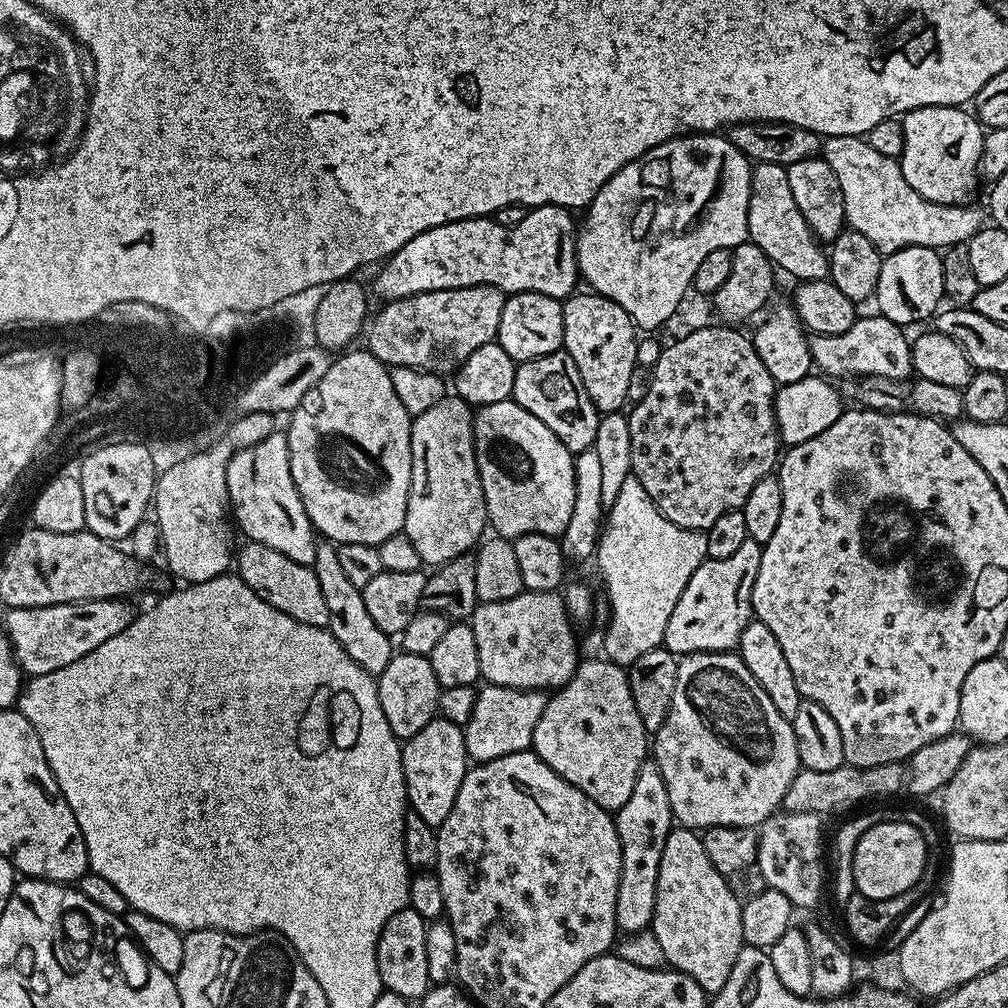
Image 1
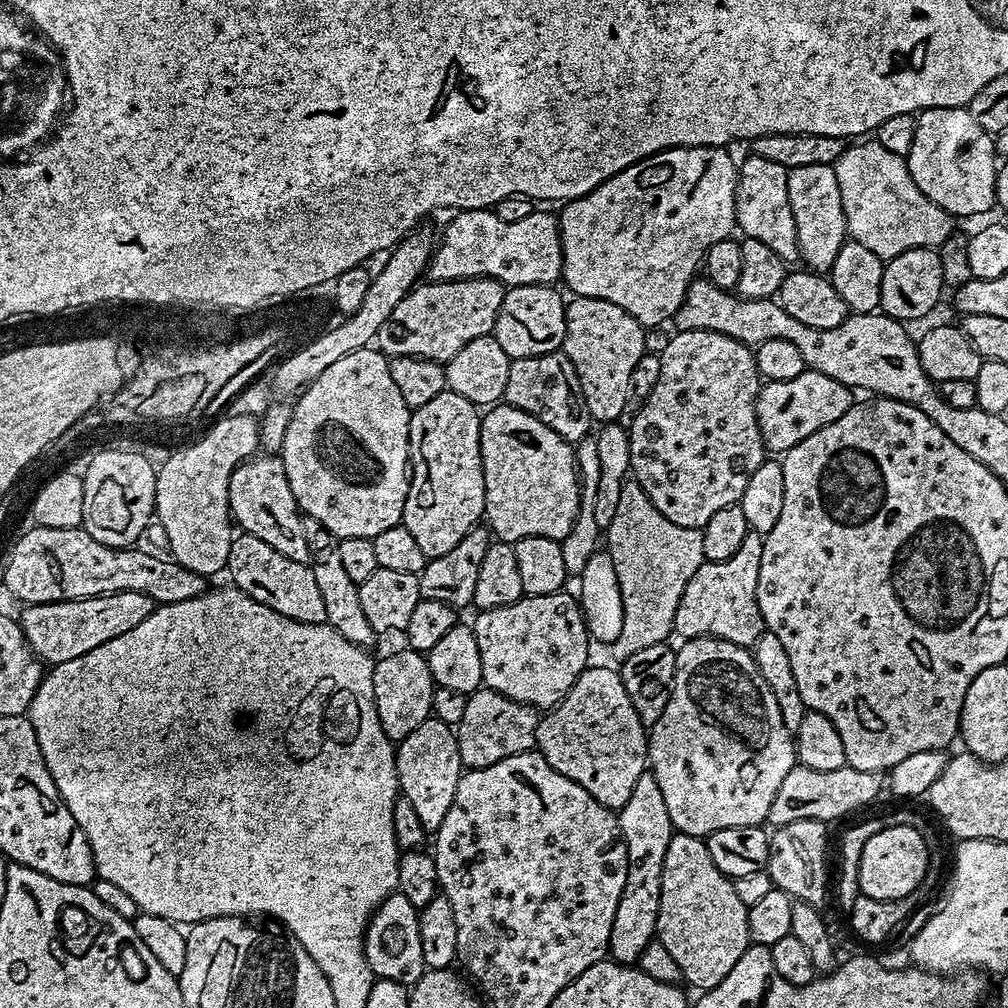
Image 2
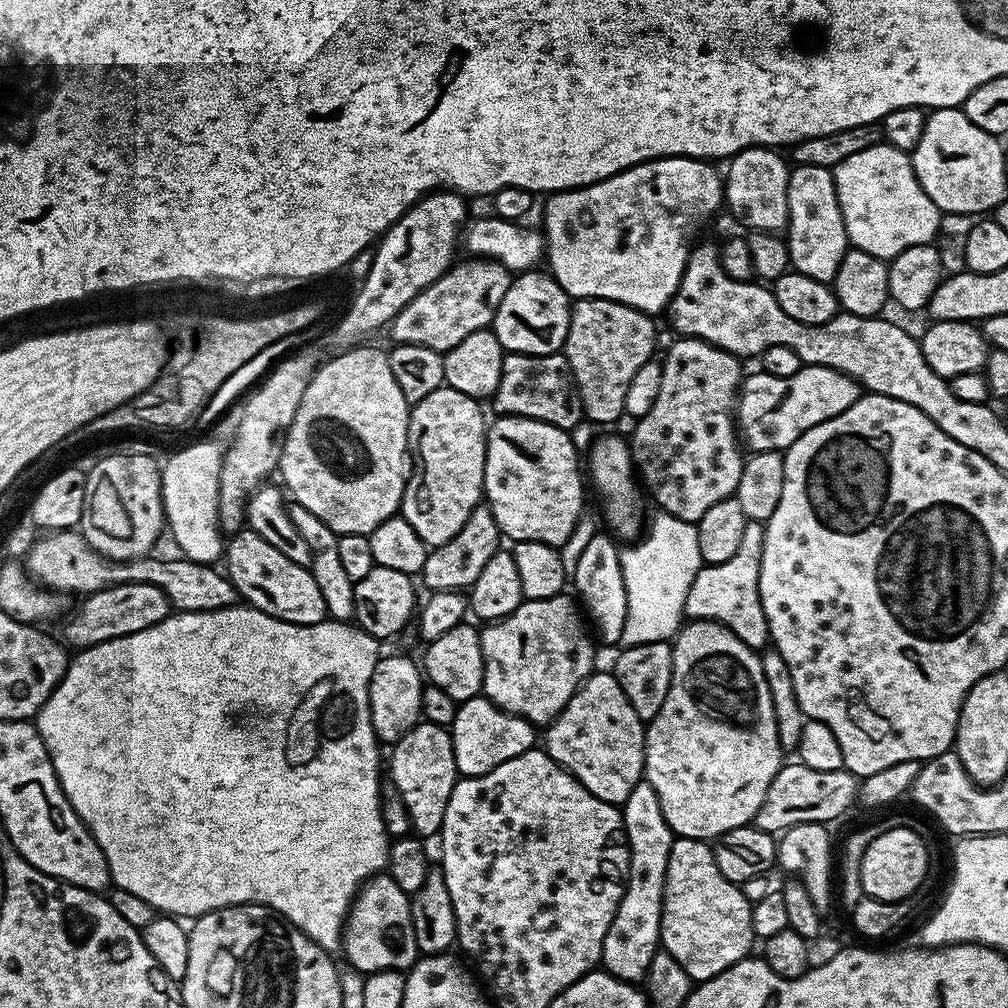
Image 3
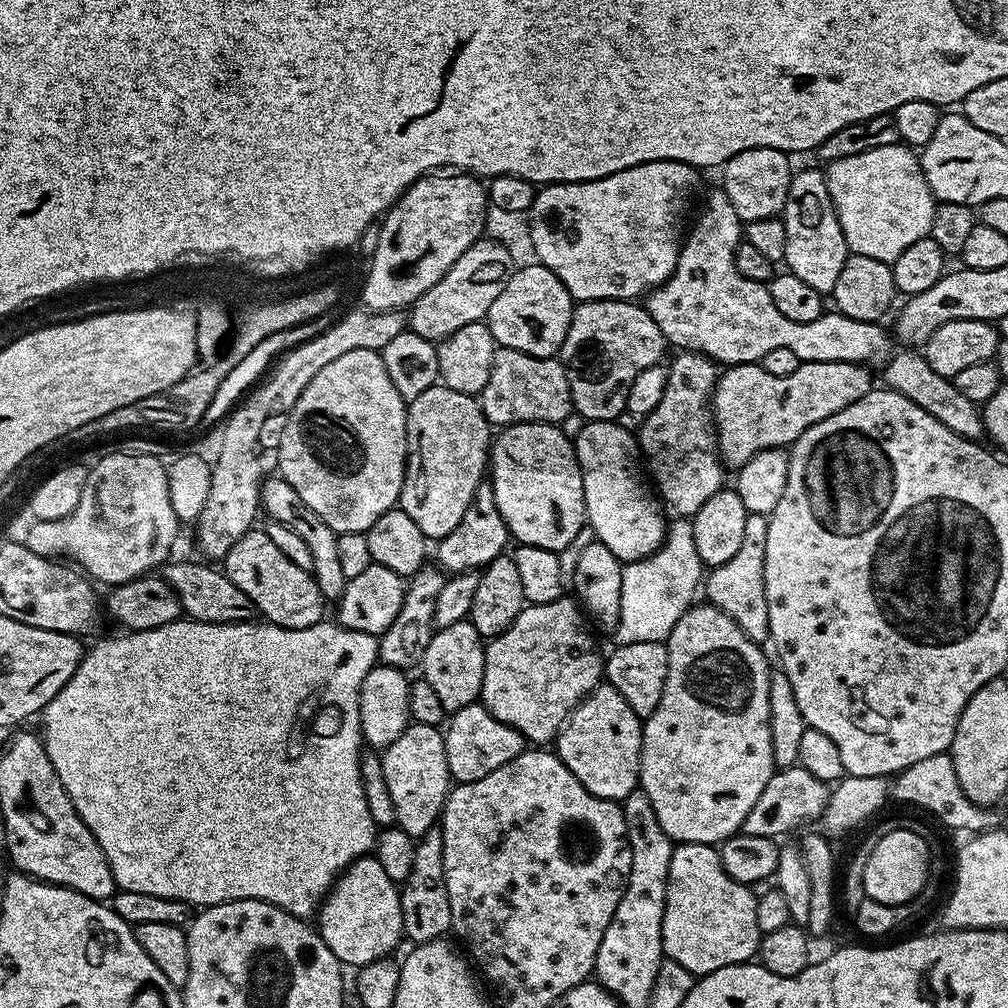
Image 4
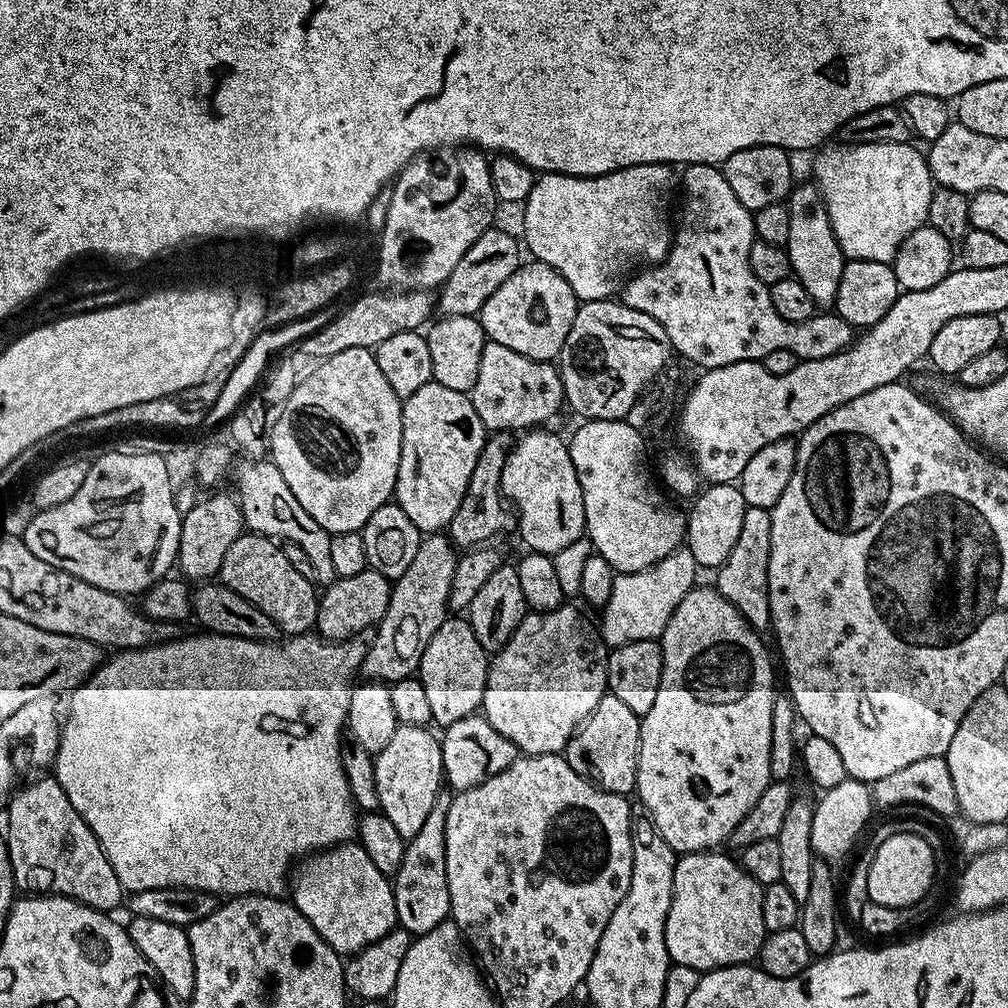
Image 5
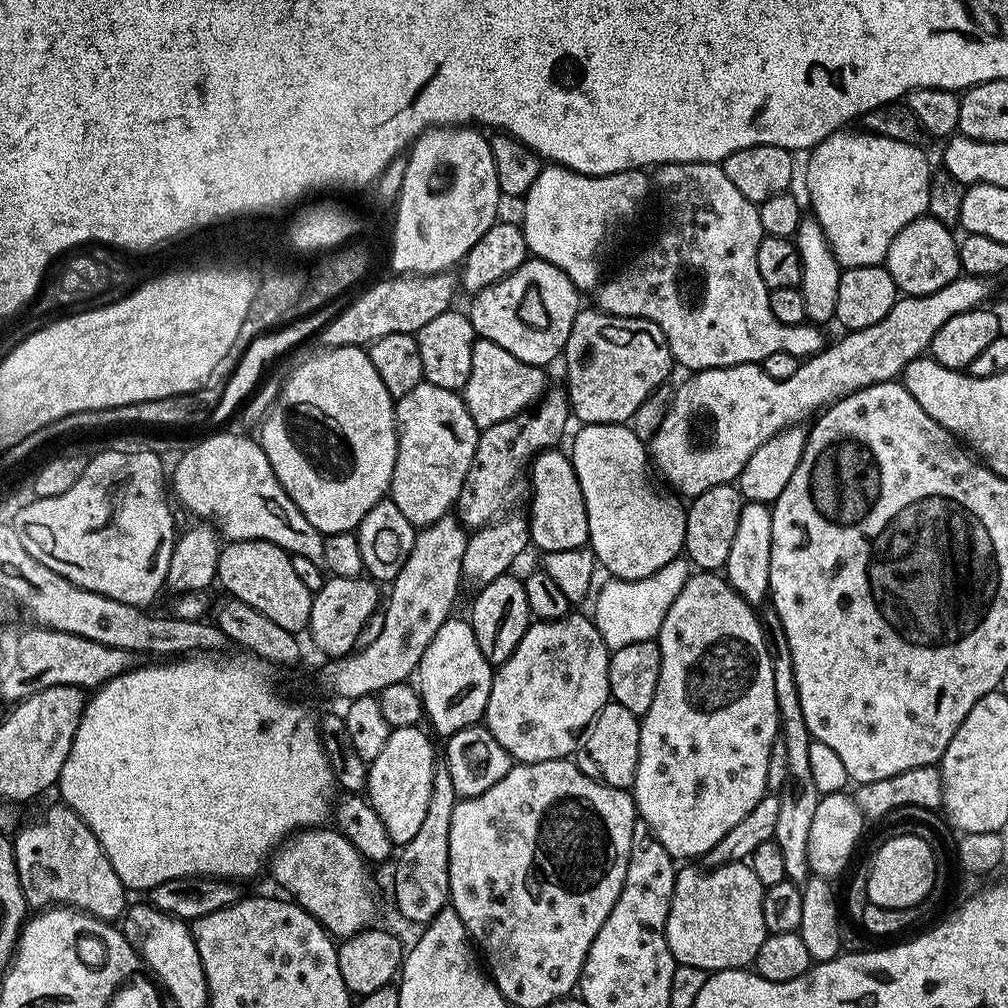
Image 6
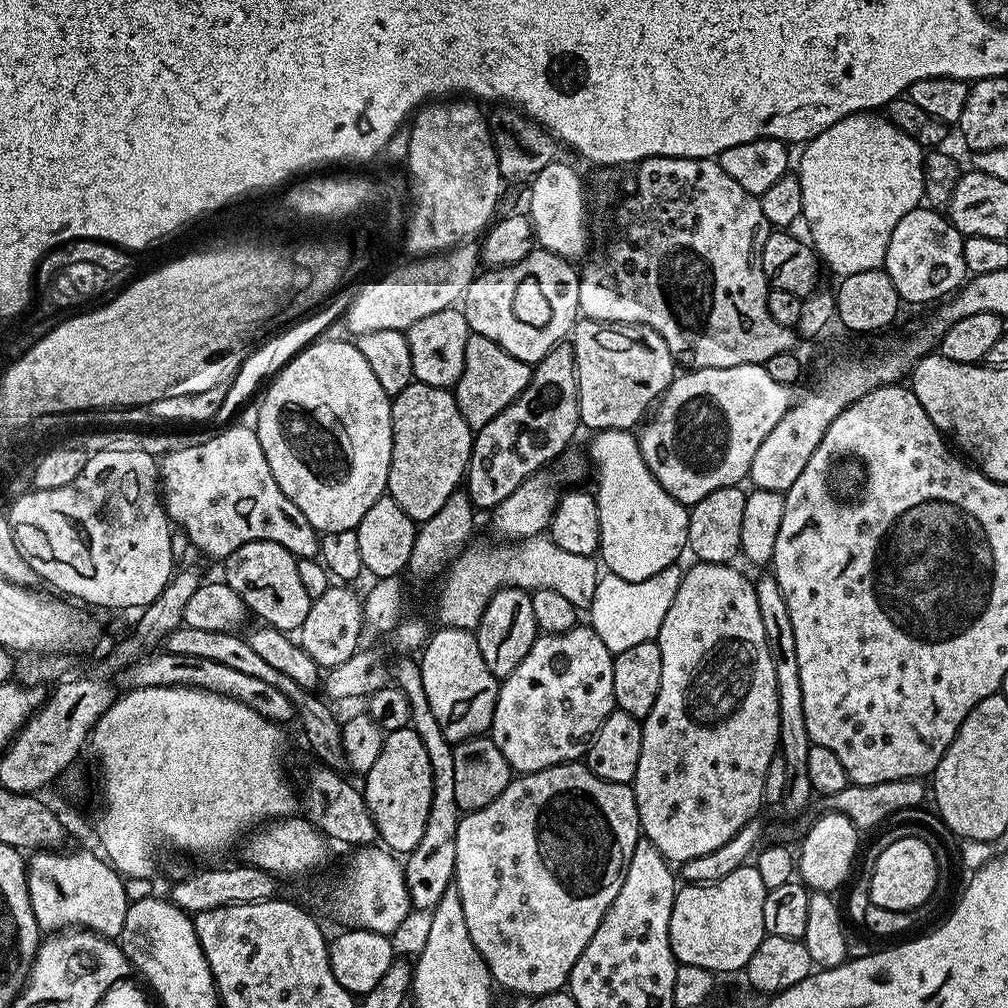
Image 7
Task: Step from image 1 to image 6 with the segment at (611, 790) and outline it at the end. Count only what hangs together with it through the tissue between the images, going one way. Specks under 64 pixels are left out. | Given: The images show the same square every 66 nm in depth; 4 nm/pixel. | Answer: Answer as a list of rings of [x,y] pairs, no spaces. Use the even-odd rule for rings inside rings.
[[[615,702],[604,705],[592,721],[575,753],[574,762],[590,778],[602,782],[611,788],[631,789],[638,770],[640,753],[640,720],[626,706]],[[588,736],[588,737],[587,737]],[[585,739],[585,740],[584,740]]]

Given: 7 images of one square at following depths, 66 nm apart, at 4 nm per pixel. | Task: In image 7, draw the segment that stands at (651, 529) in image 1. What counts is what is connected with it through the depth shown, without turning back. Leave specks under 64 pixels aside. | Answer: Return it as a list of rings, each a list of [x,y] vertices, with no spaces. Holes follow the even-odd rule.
[[[673,566],[654,574],[654,578],[646,578],[642,582],[626,582],[611,574],[604,574],[596,581],[594,603],[590,609],[590,626],[606,642],[606,650],[613,654],[622,650],[630,650],[630,646],[638,646],[638,642],[655,640],[662,618],[666,618],[666,610],[670,610],[670,602],[674,602],[674,594],[678,594],[678,586],[682,575],[681,569]]]

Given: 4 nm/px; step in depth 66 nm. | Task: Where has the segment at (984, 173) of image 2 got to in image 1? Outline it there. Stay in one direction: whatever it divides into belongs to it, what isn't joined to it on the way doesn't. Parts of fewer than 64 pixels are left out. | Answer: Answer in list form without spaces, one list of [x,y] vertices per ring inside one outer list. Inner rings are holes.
[[[935,104],[903,113],[904,149],[898,157],[900,169],[906,182],[910,182],[910,186],[930,202],[963,204],[978,185],[984,141],[982,125],[971,111],[964,111],[968,110]]]

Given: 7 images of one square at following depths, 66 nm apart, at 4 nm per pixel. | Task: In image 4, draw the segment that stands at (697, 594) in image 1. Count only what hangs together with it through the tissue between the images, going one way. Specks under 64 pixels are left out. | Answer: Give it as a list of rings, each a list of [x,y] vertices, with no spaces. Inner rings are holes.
[[[748,513],[746,531],[742,534],[742,546],[722,566],[711,569],[702,584],[707,603],[722,610],[756,644],[764,646],[770,640],[770,614],[766,606],[766,534],[768,516]]]

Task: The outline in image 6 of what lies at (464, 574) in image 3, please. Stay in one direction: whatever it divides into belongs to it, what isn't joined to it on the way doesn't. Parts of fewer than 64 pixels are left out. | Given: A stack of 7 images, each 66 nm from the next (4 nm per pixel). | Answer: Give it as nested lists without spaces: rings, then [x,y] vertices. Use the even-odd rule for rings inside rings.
[[[560,387],[553,392],[552,389],[545,391],[534,410],[527,414],[515,416],[512,420],[503,420],[481,431],[478,446],[474,450],[474,462],[470,462],[466,482],[462,482],[460,496],[454,505],[454,515],[465,529],[484,528],[501,515],[503,496],[507,494],[508,487],[515,482],[516,475],[523,468],[525,471],[529,467],[530,458],[559,445],[556,443],[559,442],[568,420],[570,421],[568,393]]]

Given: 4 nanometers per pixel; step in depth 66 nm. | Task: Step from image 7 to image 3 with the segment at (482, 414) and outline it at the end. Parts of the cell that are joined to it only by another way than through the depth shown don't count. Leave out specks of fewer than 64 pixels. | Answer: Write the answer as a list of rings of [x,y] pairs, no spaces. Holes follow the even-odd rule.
[[[521,352],[507,353],[502,362],[502,378],[494,397],[497,413],[541,420],[550,426],[571,430],[581,423],[584,407],[580,392],[572,380],[568,359],[560,352],[545,356],[527,356]]]

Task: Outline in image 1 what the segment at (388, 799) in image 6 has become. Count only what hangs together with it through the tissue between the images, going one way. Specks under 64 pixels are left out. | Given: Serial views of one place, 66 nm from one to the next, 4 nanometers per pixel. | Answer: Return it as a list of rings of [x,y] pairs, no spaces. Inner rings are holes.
[[[443,718],[431,720],[414,738],[403,741],[402,766],[404,767],[404,785],[408,791],[408,808],[422,818],[431,828],[439,829],[458,798],[462,778],[468,773],[470,761],[464,729],[459,724]]]

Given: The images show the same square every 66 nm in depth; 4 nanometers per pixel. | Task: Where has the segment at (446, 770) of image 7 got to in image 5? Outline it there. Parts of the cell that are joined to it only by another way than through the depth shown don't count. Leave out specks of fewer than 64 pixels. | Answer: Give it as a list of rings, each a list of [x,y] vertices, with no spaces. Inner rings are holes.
[[[442,790],[426,816],[425,825],[405,845],[402,866],[393,877],[395,912],[399,927],[409,935],[429,933],[451,915],[449,883],[446,882],[446,817],[453,793]]]

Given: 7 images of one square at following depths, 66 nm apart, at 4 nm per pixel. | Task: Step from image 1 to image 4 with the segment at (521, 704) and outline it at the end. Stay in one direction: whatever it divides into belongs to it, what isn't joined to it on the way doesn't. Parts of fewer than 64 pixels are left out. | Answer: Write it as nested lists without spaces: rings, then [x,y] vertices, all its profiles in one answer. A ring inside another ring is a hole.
[[[483,703],[467,704],[447,717],[446,727],[443,729],[444,745],[446,746],[446,762],[448,763],[448,775],[456,784],[469,784],[486,778],[486,774],[494,774],[498,766],[506,766],[514,758],[518,758],[526,751],[524,735],[506,722],[498,722],[494,714],[490,714]]]

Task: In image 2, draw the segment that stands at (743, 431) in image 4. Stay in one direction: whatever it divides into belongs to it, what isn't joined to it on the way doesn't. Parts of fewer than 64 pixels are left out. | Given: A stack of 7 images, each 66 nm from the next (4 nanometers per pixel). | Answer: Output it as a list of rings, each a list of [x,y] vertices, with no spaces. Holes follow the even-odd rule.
[[[806,370],[798,378],[769,380],[756,395],[756,417],[765,449],[772,454],[789,452],[822,426],[838,422],[854,403],[853,389],[821,372]]]

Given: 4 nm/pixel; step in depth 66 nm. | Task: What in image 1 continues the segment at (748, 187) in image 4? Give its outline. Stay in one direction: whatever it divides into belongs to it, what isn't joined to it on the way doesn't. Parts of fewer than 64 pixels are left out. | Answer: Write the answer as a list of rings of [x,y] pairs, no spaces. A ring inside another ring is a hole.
[[[773,164],[753,167],[748,203],[748,240],[756,244],[783,275],[785,272],[793,276],[793,281],[829,279],[828,252],[820,249],[823,248],[821,241],[813,236],[810,226],[806,226],[802,210],[798,210],[798,202],[794,202],[787,168]]]

